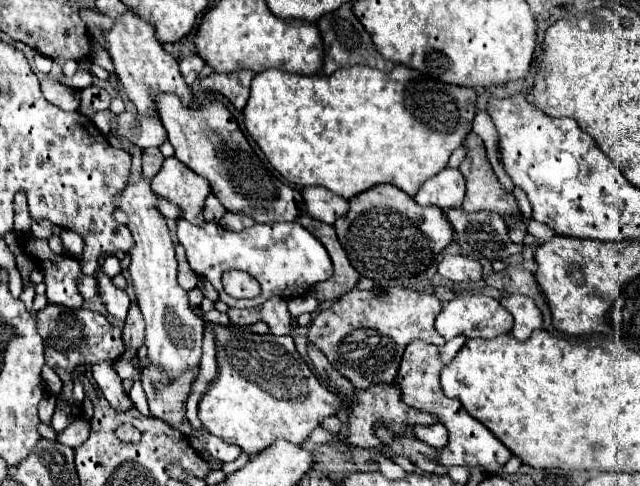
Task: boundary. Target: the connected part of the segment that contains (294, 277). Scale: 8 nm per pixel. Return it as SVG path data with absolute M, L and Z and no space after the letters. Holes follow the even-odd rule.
M185 219L177 221L177 239L185 247L187 261L191 269L207 279L219 293L219 299L227 303L229 307L259 307L269 297L277 295L283 299L291 299L297 295L303 295L311 285L325 281L331 277L333 267L329 253L325 251L323 243L315 239L305 227L301 227L297 221L281 221L281 223L255 223L249 229L243 229L239 233L227 231L217 223L205 223L205 225L193 225ZM239 269L247 271L251 277L255 277L261 283L261 295L257 299L233 299L223 291L221 277L223 271Z

